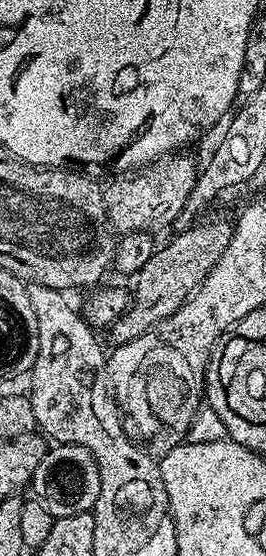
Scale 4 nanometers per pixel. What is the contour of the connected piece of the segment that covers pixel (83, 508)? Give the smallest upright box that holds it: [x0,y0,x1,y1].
[31,443,100,519]

